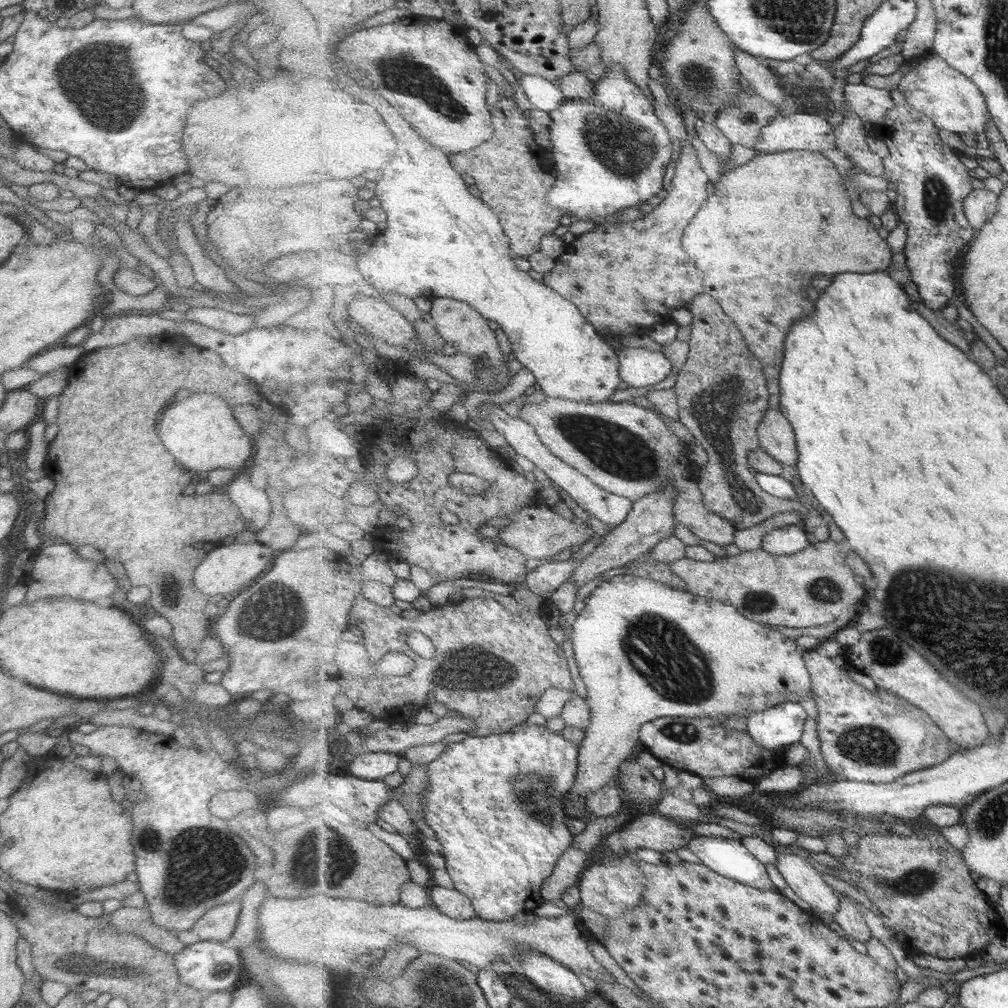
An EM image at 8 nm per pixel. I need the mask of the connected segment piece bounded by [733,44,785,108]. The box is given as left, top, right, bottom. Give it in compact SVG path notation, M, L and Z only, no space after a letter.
M733 44L736 51L736 63L742 76L747 80L750 88L759 93L763 98L773 101L779 108L785 102L785 93L782 89L782 80L767 66L763 66L757 58L737 45Z

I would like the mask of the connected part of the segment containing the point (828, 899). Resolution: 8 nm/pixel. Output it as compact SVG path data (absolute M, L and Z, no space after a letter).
M779 853L775 866L792 891L809 904L811 910L829 913L834 918L841 908L839 896L811 862L797 854Z

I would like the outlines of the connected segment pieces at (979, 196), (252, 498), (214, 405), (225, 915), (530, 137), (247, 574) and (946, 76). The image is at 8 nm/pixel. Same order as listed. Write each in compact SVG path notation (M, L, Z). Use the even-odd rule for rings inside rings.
M987 189L974 190L965 201L966 216L977 230L988 224L997 215L999 196Z
M237 474L228 484L225 494L250 522L251 530L256 532L267 524L271 503L262 489L251 485L246 474Z
M189 393L183 400L173 400L163 408L159 424L159 440L165 450L192 474L214 468L239 468L253 452L253 439L237 426L229 406L219 395Z
M231 900L229 904L217 904L209 908L193 924L191 931L197 935L199 941L211 940L223 943L232 937L240 910L241 904L237 900Z
M501 97L495 106L491 108L492 121L495 127L491 140L470 151L461 153L458 157L452 156L452 165L456 170L473 176L475 186L481 190L480 198L489 205L499 216L501 225L512 241L512 254L520 257L528 257L540 250L540 242L545 236L559 228L561 218L568 214L566 210L558 209L548 201L548 194L557 182L556 174L549 172L545 165L546 150L537 145L533 128L529 120L520 111L519 107L509 97Z
M233 541L215 549L207 549L205 558L201 560L193 573L193 584L201 594L215 600L216 597L241 592L251 586L255 582L255 578L259 578L265 570L269 570L271 560L273 560L273 552L269 548L265 548L257 542L241 544Z
M936 53L919 58L917 67L903 74L897 89L905 93L906 99L919 111L925 113L940 129L965 134L988 130L988 107L985 95L967 76L959 73Z

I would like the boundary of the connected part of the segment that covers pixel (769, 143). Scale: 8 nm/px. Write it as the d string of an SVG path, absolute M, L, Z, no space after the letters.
M810 113L780 114L761 129L760 141L754 146L761 154L783 154L792 150L825 151L837 149L836 131L822 116Z

